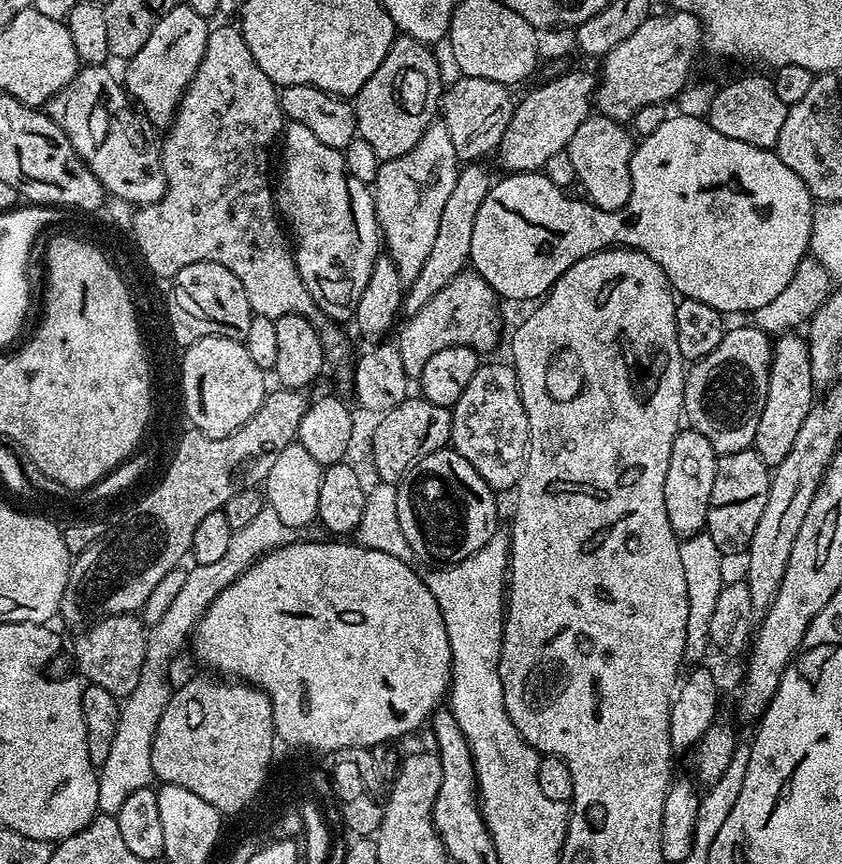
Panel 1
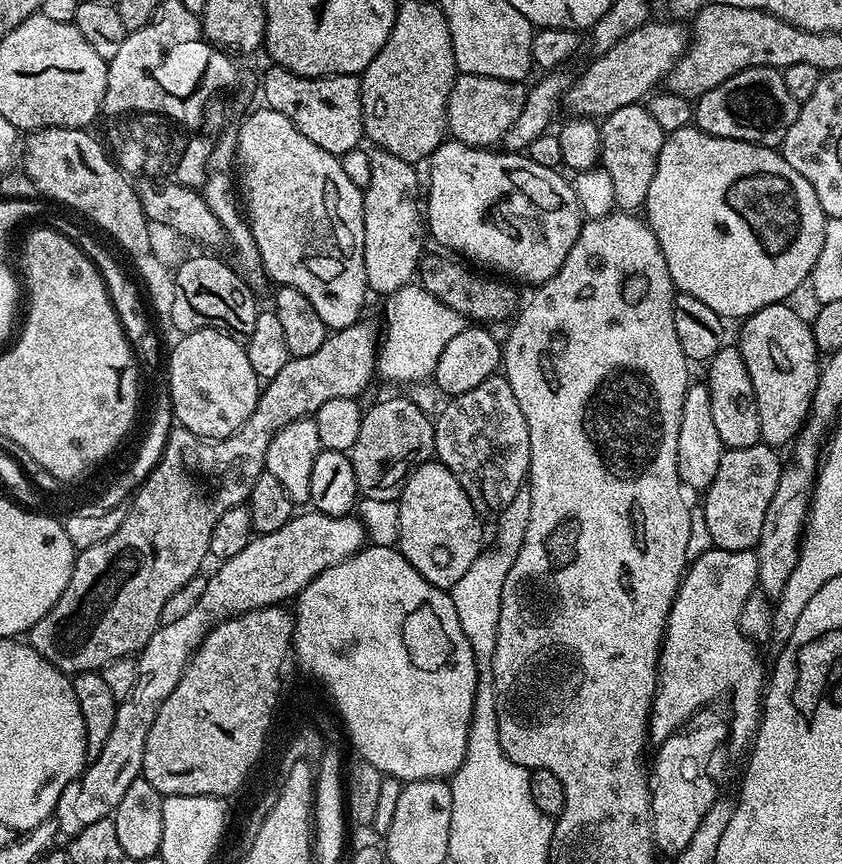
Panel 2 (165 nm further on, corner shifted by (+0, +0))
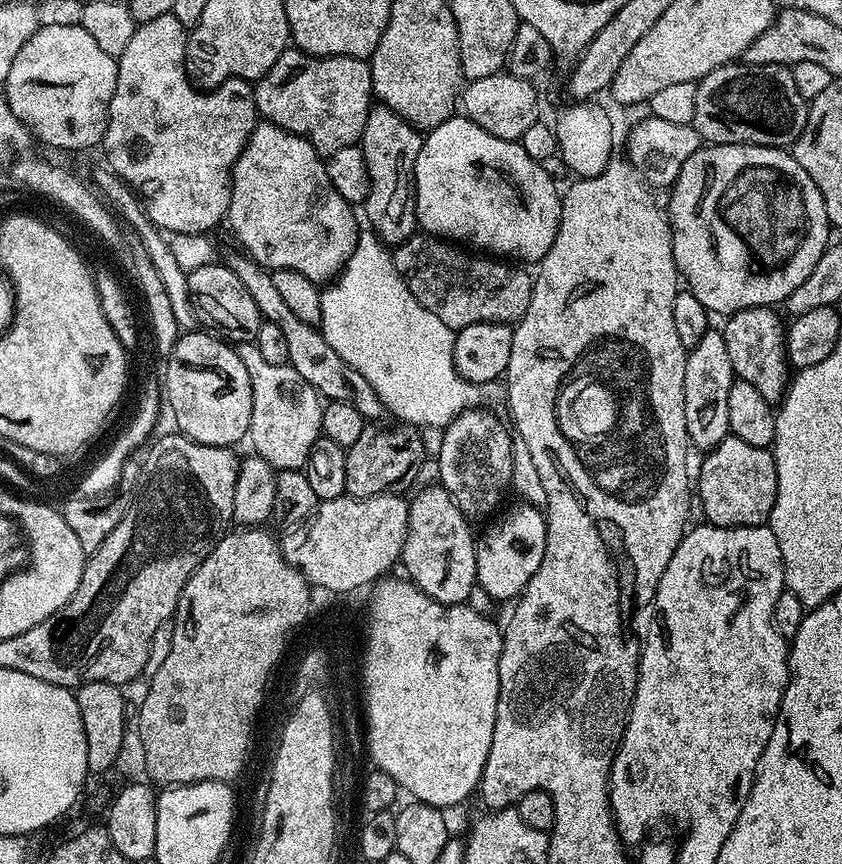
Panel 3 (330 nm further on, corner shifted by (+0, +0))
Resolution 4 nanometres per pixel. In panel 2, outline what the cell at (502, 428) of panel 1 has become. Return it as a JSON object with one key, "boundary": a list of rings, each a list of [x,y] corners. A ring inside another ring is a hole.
{"boundary":[[[497,374],[486,378],[486,382],[482,382],[478,386],[474,386],[474,390],[466,390],[466,394],[461,396],[453,396],[447,401],[448,405],[437,415],[434,420],[434,442],[436,450],[435,459],[439,463],[447,466],[449,470],[458,478],[458,482],[462,486],[462,490],[466,490],[466,494],[470,498],[470,502],[475,506],[477,513],[492,512],[491,514],[500,513],[506,506],[510,506],[510,502],[514,502],[514,498],[518,494],[518,490],[525,487],[528,479],[528,467],[530,466],[530,430],[526,426],[526,418],[522,414],[522,406],[518,406],[518,398],[514,398],[514,390],[510,390],[510,382],[503,374]]]}

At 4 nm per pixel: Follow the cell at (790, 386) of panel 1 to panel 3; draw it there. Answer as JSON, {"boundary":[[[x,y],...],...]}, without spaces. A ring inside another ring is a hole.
{"boundary":[[[772,306],[747,308],[731,313],[725,319],[728,321],[722,325],[733,373],[739,379],[750,382],[750,386],[754,386],[754,390],[758,390],[758,394],[762,394],[762,398],[766,398],[766,402],[773,406],[783,401],[790,383],[790,365],[786,359],[786,324],[780,321],[779,315],[781,313]]]}

